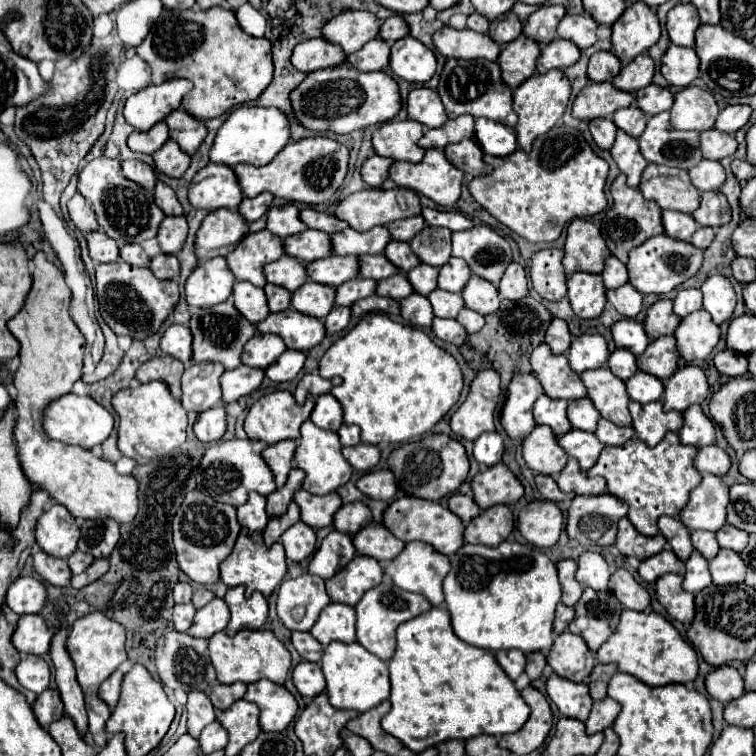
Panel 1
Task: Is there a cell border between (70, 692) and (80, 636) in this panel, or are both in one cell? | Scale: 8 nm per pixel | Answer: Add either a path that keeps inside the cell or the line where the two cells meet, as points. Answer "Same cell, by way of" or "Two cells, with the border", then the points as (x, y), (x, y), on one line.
Two cells, with the border (69, 630), (66, 647), (76, 670), (78, 684), (81, 686), (84, 694), (86, 713), (88, 714), (87, 738)

